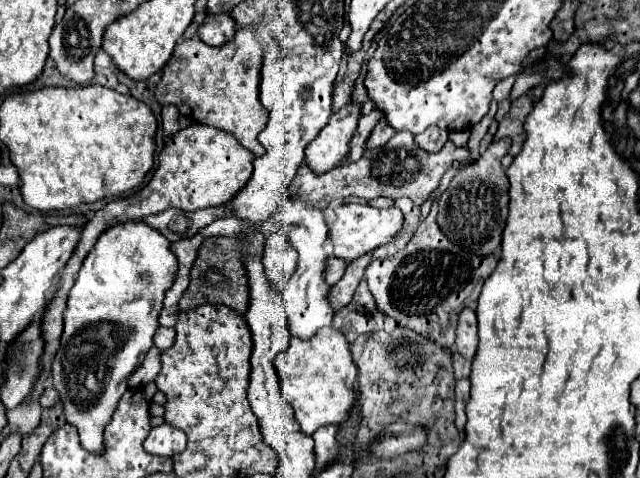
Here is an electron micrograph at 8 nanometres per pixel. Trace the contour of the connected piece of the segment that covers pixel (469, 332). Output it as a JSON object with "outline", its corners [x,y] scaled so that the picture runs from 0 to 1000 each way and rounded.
{"outline":[[[723,649],[723,657],[717,657],[717,678],[714,678],[714,711],[711,711],[711,728],[717,741],[723,741],[727,749],[739,749],[745,736],[745,661],[739,649]]]}

